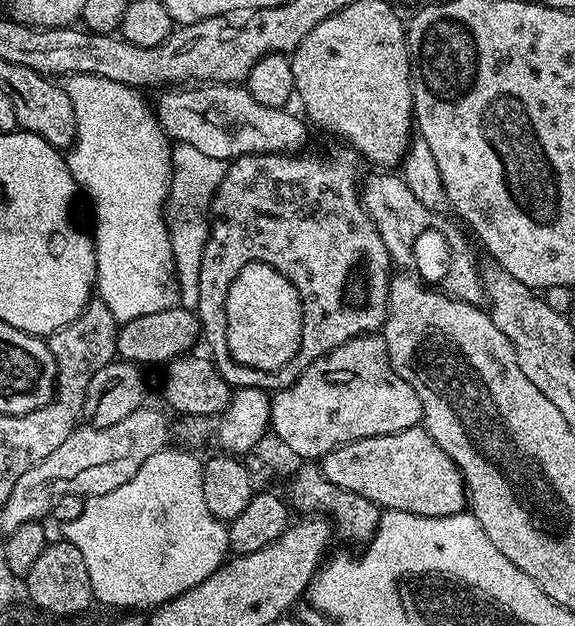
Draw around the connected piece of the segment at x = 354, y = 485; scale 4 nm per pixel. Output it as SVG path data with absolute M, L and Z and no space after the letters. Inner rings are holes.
M423 426L398 430L385 436L371 436L344 444L327 452L319 461L319 470L334 486L345 488L367 500L373 500L381 509L409 512L415 516L453 516L466 508L464 479L456 463L428 436Z

